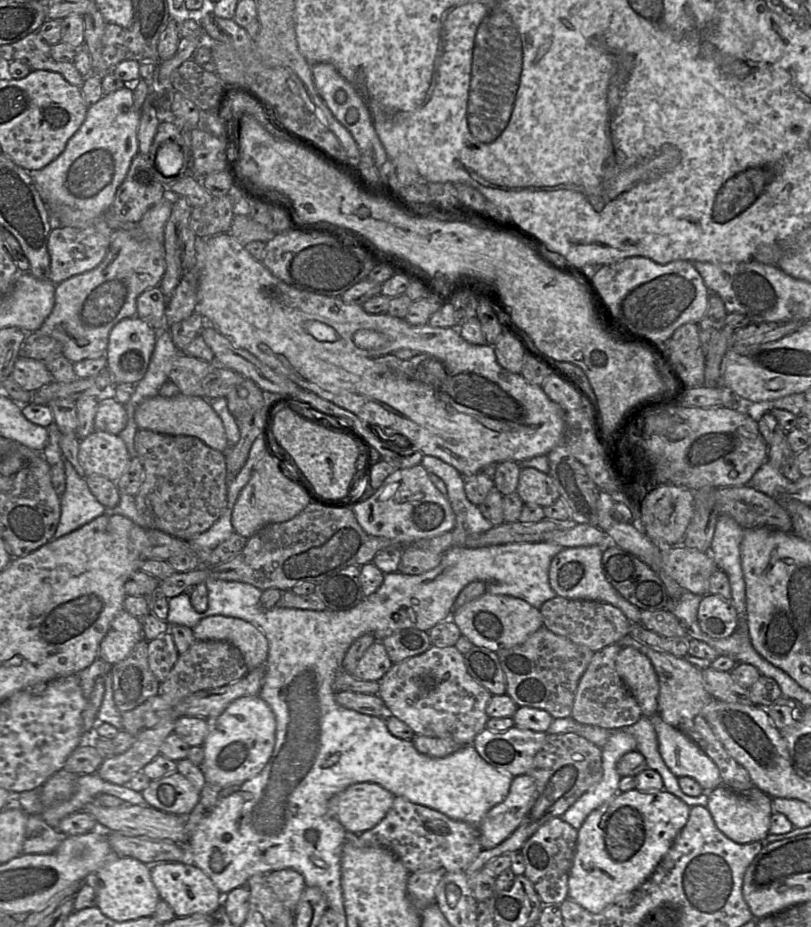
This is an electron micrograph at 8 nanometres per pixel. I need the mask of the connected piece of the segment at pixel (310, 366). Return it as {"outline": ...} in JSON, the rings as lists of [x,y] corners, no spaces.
{"outline":[[[221,233],[217,235],[213,235],[207,238],[198,238],[197,240],[197,248],[196,248],[196,265],[197,265],[197,272],[199,277],[199,284],[198,284],[198,303],[197,303],[197,311],[201,313],[201,315],[205,318],[207,324],[213,326],[220,334],[227,337],[235,346],[246,349],[254,356],[256,356],[263,364],[267,365],[274,371],[282,374],[283,376],[287,377],[288,379],[292,380],[298,386],[308,391],[315,393],[316,395],[346,409],[347,411],[354,413],[357,415],[363,422],[368,423],[370,425],[381,426],[384,427],[387,433],[394,435],[394,438],[397,438],[405,443],[410,444],[413,447],[405,447],[406,449],[412,450],[419,450],[423,455],[429,455],[439,458],[440,460],[446,462],[447,464],[456,468],[464,477],[468,477],[474,475],[478,472],[481,472],[485,466],[491,463],[501,463],[506,461],[512,462],[521,462],[536,456],[547,455],[553,448],[561,444],[562,442],[562,435],[565,429],[565,413],[563,409],[556,404],[555,402],[551,401],[544,391],[542,390],[541,386],[532,385],[530,384],[521,374],[514,374],[506,369],[502,368],[495,355],[495,351],[493,346],[488,344],[485,345],[474,345],[466,342],[460,335],[460,328],[461,327],[451,327],[451,328],[440,328],[440,327],[432,327],[430,325],[425,324],[421,326],[414,326],[407,323],[404,319],[392,317],[387,313],[382,314],[368,314],[360,305],[355,304],[347,304],[342,301],[340,297],[328,297],[322,296],[302,290],[298,290],[293,288],[280,279],[276,278],[263,264],[262,262],[256,260],[243,246],[240,244],[232,235],[229,233]]]}

